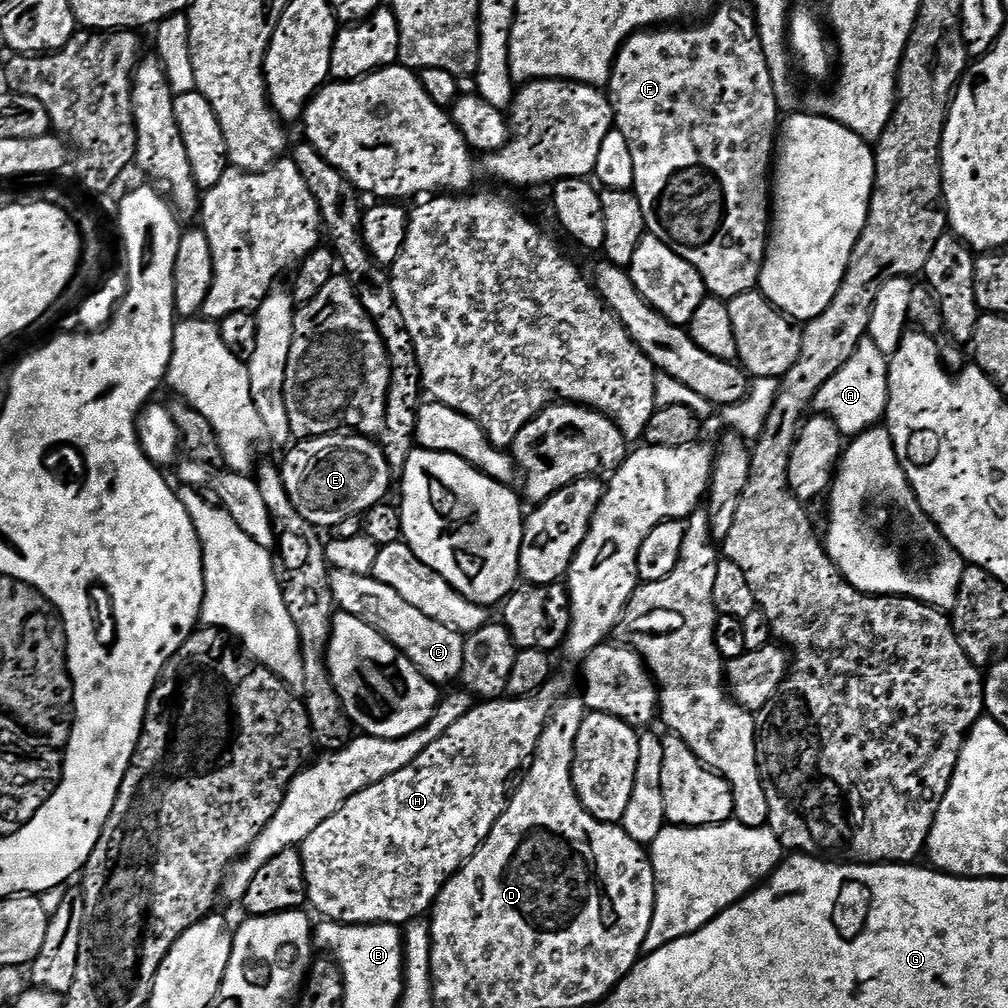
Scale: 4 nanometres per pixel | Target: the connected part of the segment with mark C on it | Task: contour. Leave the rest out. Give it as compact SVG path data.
M335 570L331 573L332 599L335 607L346 614L354 614L362 618L374 630L378 630L394 645L426 679L437 686L445 686L455 681L462 670L462 654L464 653L465 633L450 630L450 626L442 626L442 622L434 622L434 618L426 618L422 610L410 606L398 590L390 590L373 576L346 574L346 570Z

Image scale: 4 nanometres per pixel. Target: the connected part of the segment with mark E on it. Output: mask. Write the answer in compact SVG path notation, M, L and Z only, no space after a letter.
M348 430L331 432L328 436L312 436L309 440L293 443L288 450L284 456L284 464L282 463L280 468L286 494L289 495L294 510L317 529L330 530L338 522L342 522L342 518L367 512L370 506L381 503L387 497L384 495L387 494L391 484L393 487L394 473L386 462L384 449L371 436L353 434Z

